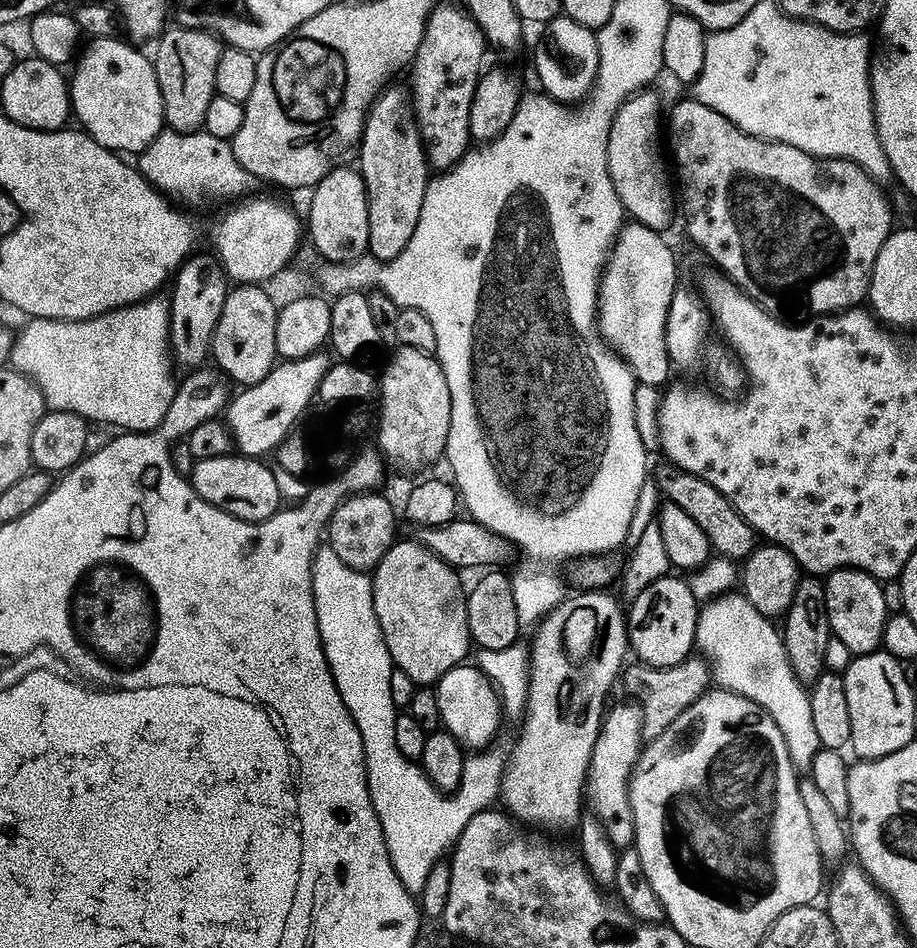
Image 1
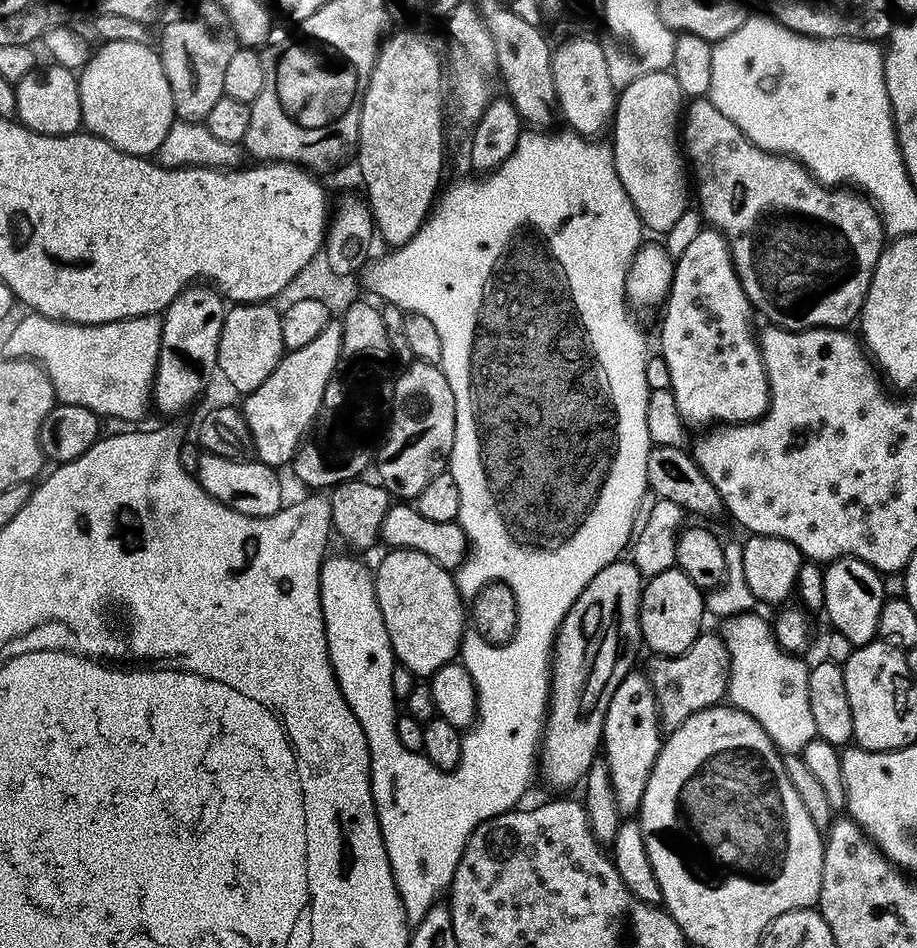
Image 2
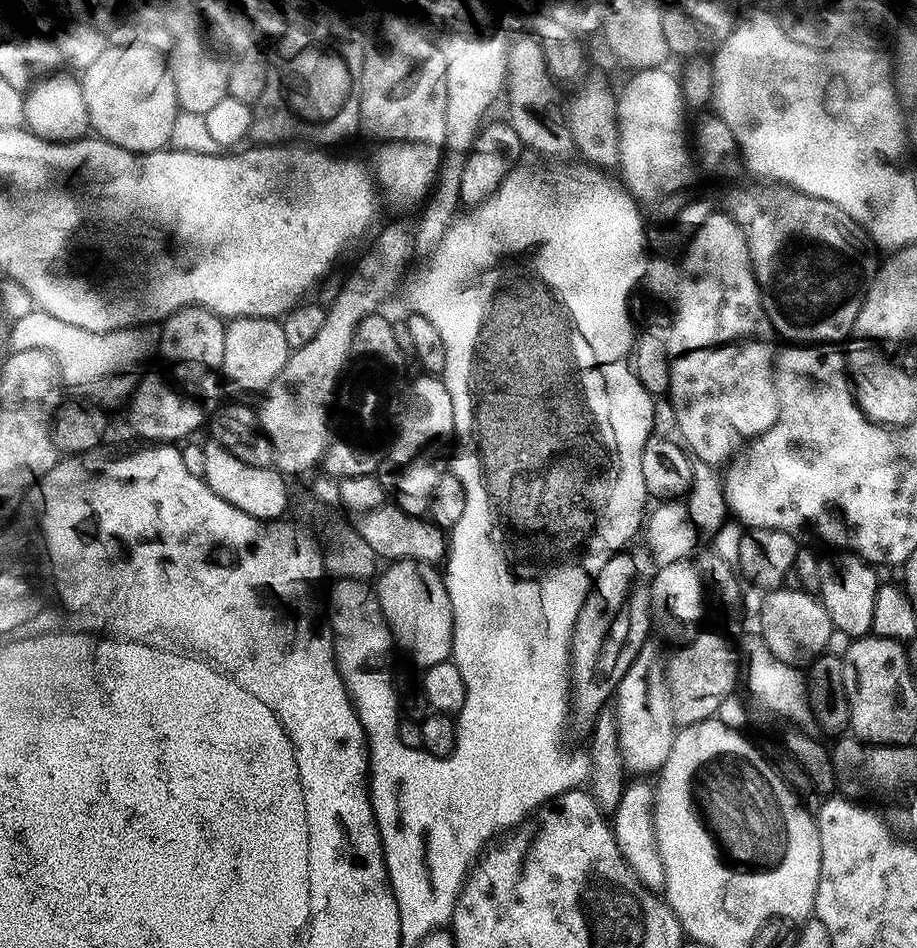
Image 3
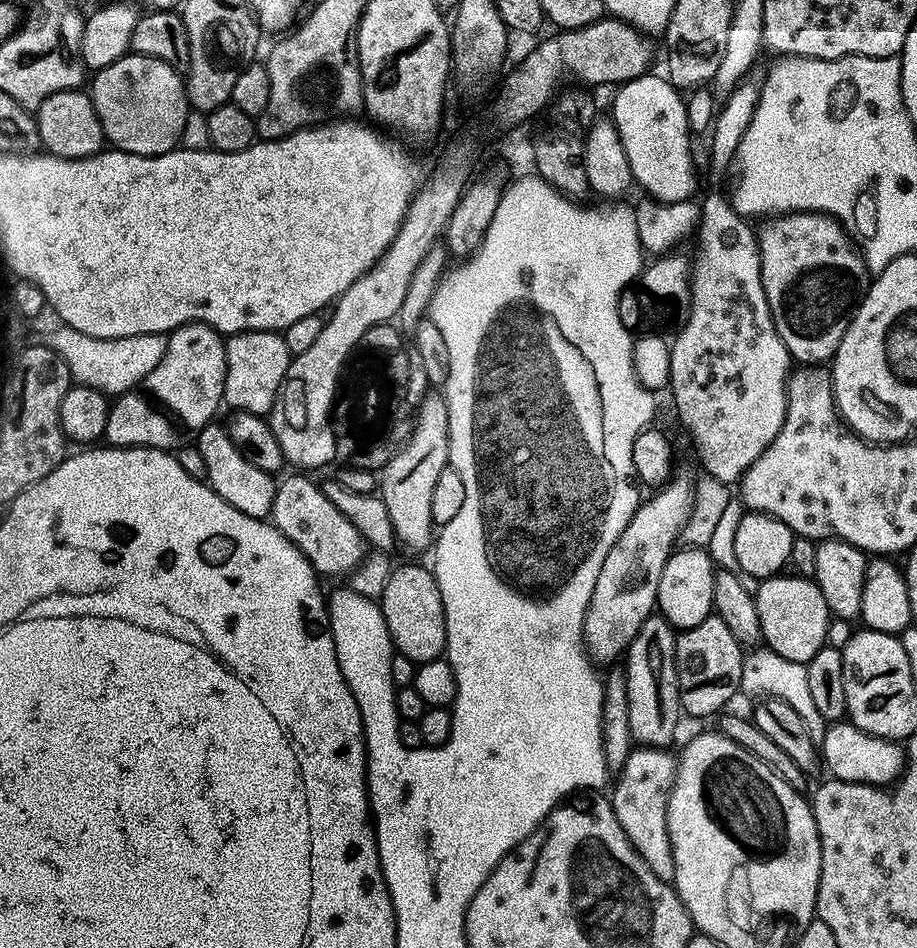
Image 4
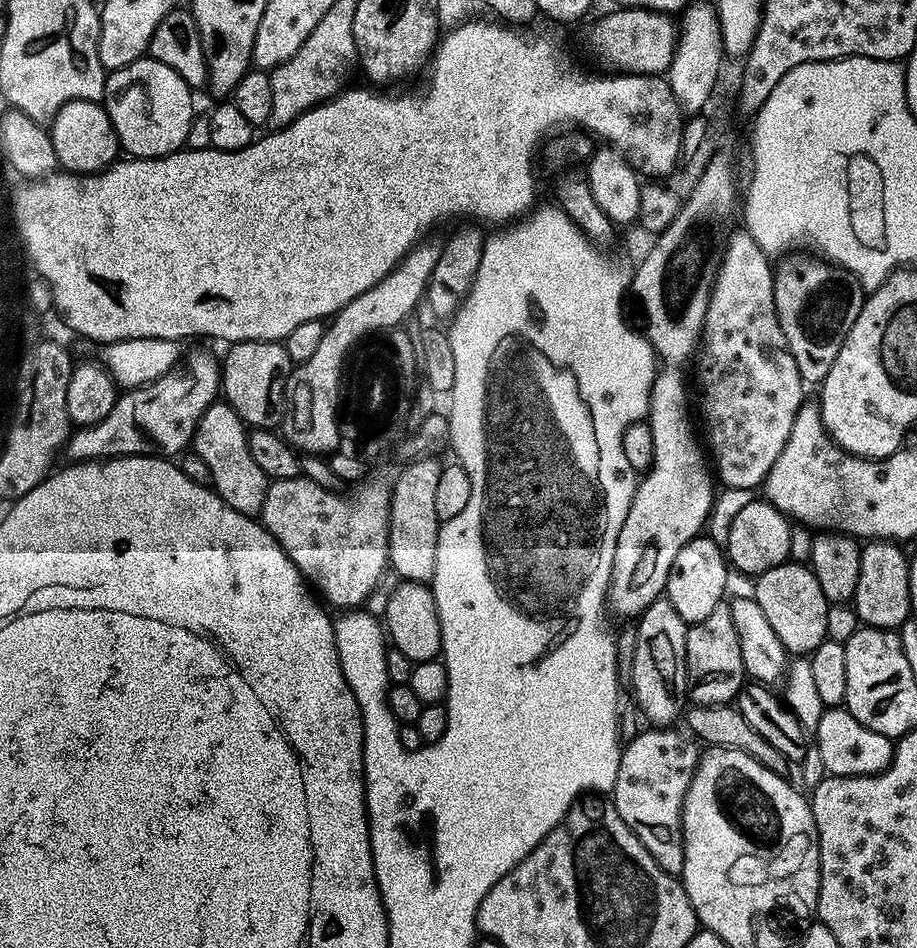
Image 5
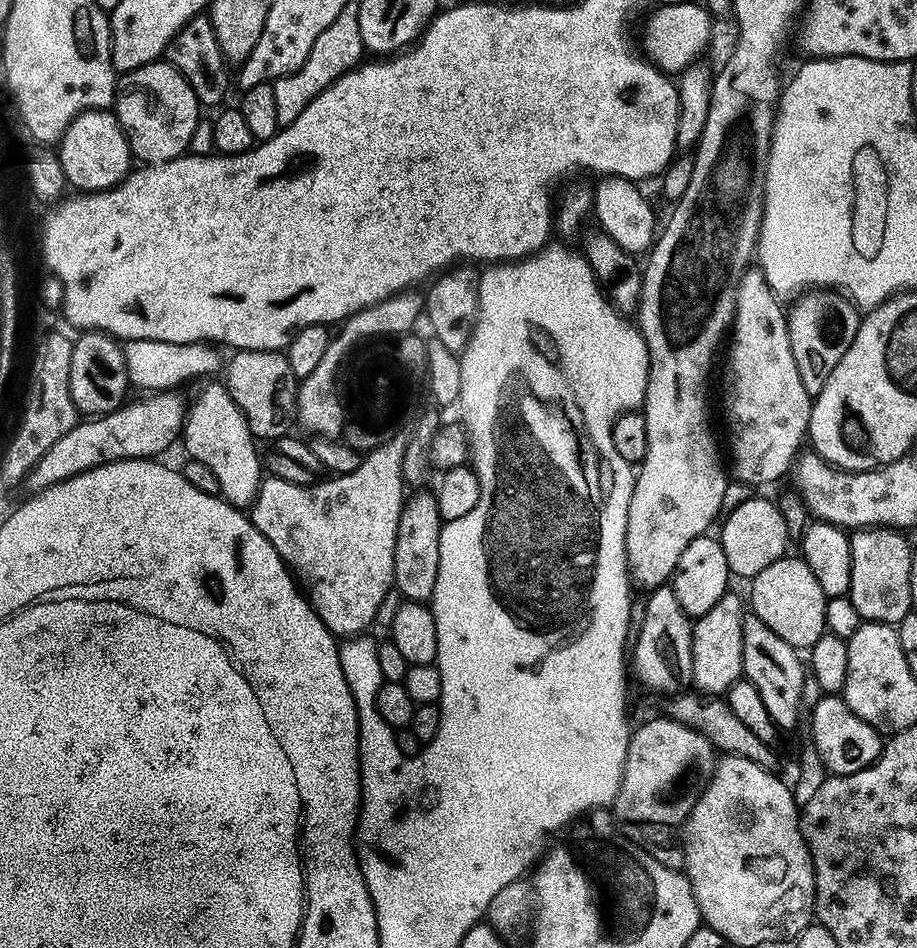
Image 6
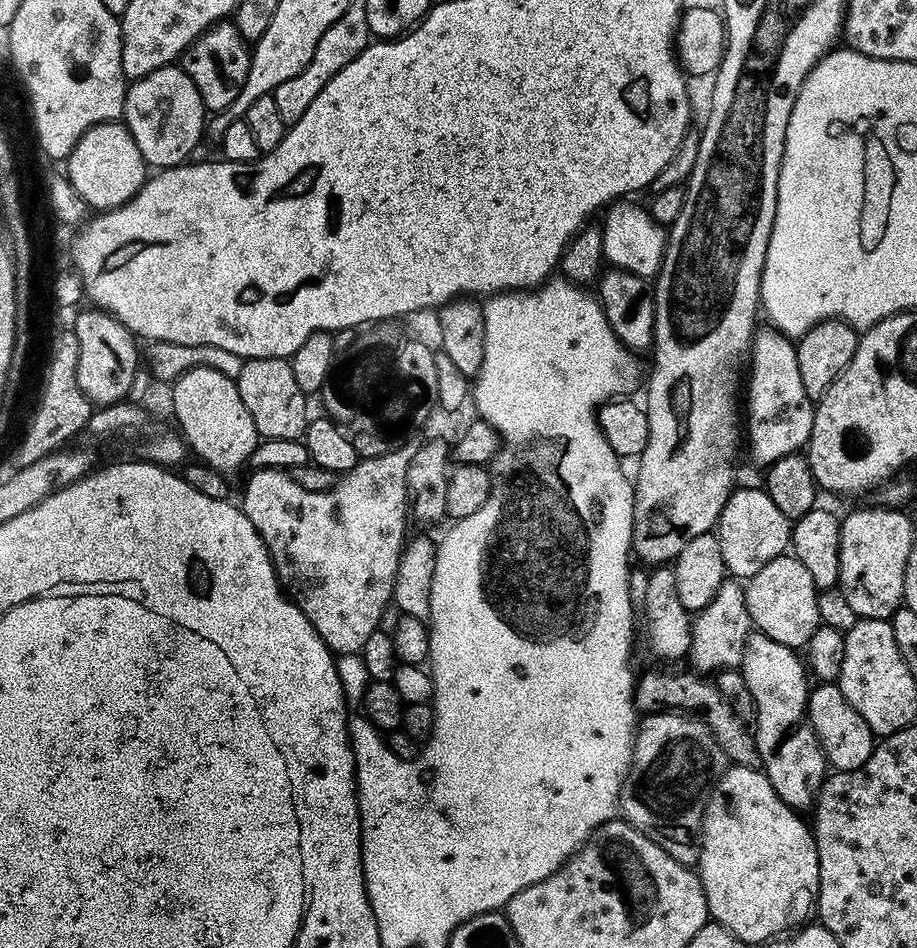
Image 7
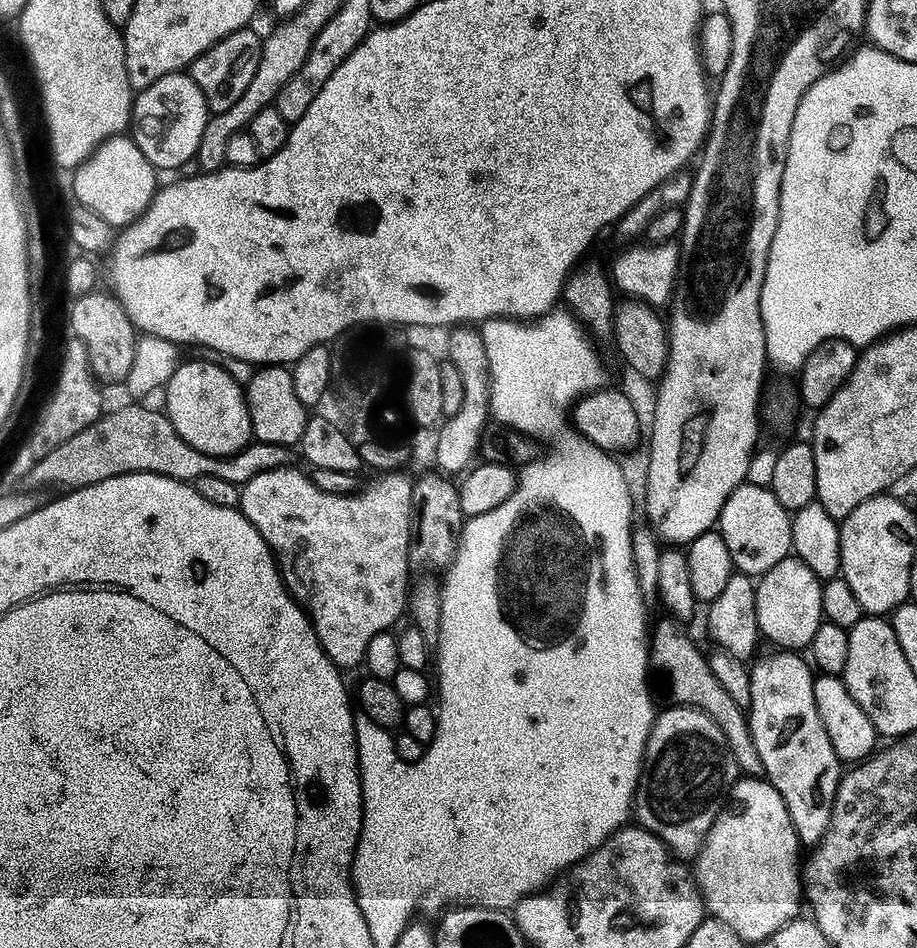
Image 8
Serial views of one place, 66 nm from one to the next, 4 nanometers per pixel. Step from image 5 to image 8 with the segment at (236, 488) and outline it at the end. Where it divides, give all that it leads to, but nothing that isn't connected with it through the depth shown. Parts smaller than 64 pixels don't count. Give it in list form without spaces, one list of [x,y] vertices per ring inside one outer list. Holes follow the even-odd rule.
[[[185,359],[176,367],[172,377],[164,385],[162,395],[164,395],[163,411],[174,426],[174,430],[182,438],[186,438],[190,446],[202,450],[207,456],[232,456],[253,439],[248,404],[244,401],[244,388],[238,382],[234,382],[234,378],[230,378],[230,374],[226,374],[226,370],[222,370],[219,363]]]

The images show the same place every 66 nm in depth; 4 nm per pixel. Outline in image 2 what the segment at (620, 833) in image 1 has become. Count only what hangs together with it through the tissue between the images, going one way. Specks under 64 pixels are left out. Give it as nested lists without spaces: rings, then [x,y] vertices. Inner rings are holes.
[[[633,670],[620,683],[618,690],[614,690],[614,698],[610,698],[602,741],[602,758],[608,763],[614,798],[621,814],[639,813],[642,794],[646,790],[650,770],[660,753],[661,743],[660,708],[656,704],[652,683],[643,671]]]

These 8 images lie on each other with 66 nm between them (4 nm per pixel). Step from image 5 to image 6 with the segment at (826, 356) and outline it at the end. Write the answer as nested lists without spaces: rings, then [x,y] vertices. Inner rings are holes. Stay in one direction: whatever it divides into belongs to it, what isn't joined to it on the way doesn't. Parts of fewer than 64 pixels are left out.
[[[817,286],[795,297],[791,307],[786,315],[790,346],[794,350],[794,366],[798,366],[802,386],[806,386],[808,395],[815,398],[822,386],[826,386],[834,366],[842,362],[842,354],[850,350],[850,342],[854,342],[858,334],[862,312],[847,296],[824,286]]]

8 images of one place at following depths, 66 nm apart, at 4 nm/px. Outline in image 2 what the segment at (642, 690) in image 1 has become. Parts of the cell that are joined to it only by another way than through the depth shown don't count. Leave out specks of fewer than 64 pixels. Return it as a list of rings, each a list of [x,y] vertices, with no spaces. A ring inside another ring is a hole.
[[[701,634],[682,655],[660,658],[655,662],[657,664],[646,668],[646,675],[652,683],[656,704],[660,708],[660,723],[665,729],[682,726],[686,718],[707,708],[717,707],[725,699],[728,691],[730,654],[724,645],[723,635]]]

